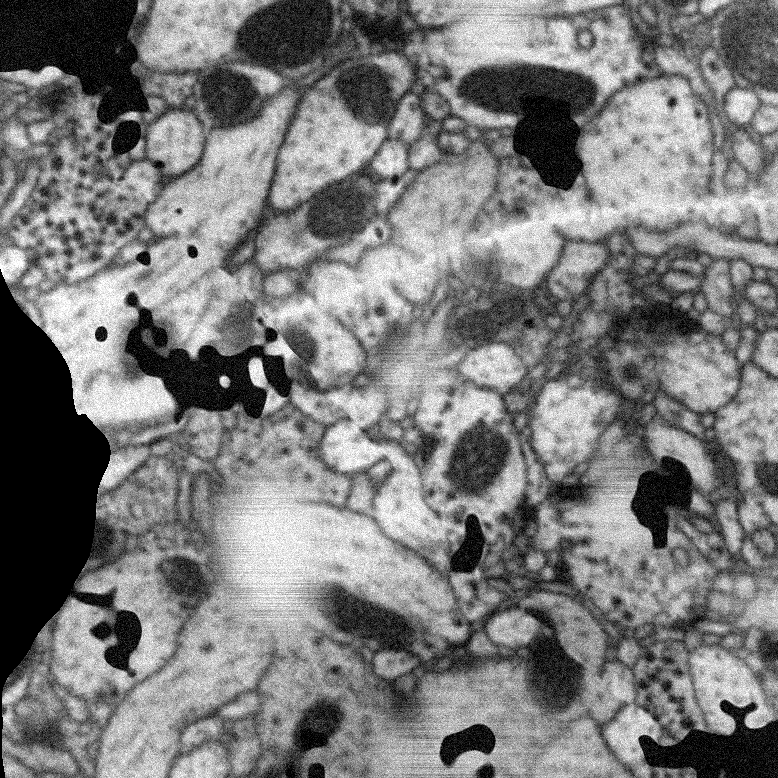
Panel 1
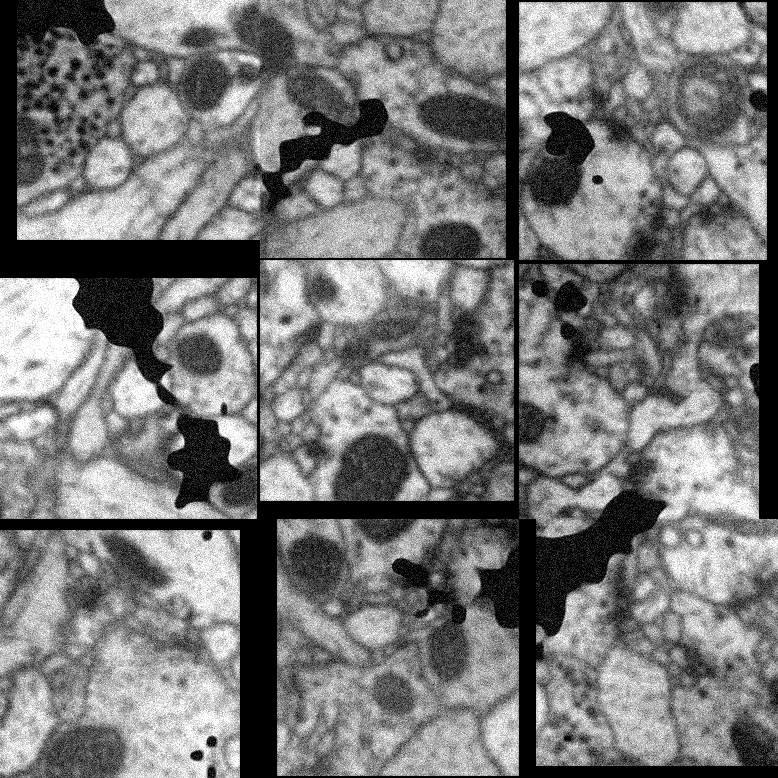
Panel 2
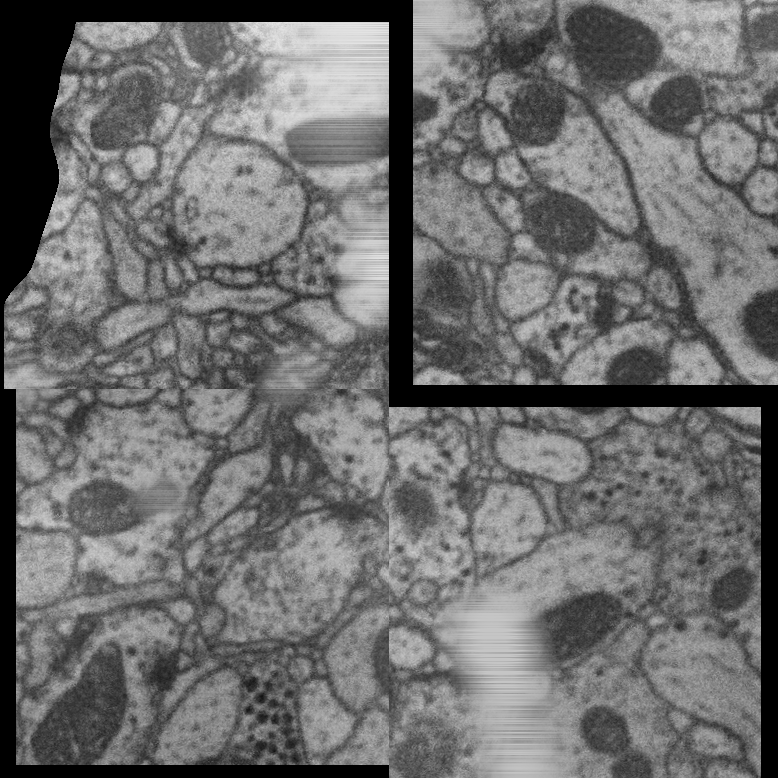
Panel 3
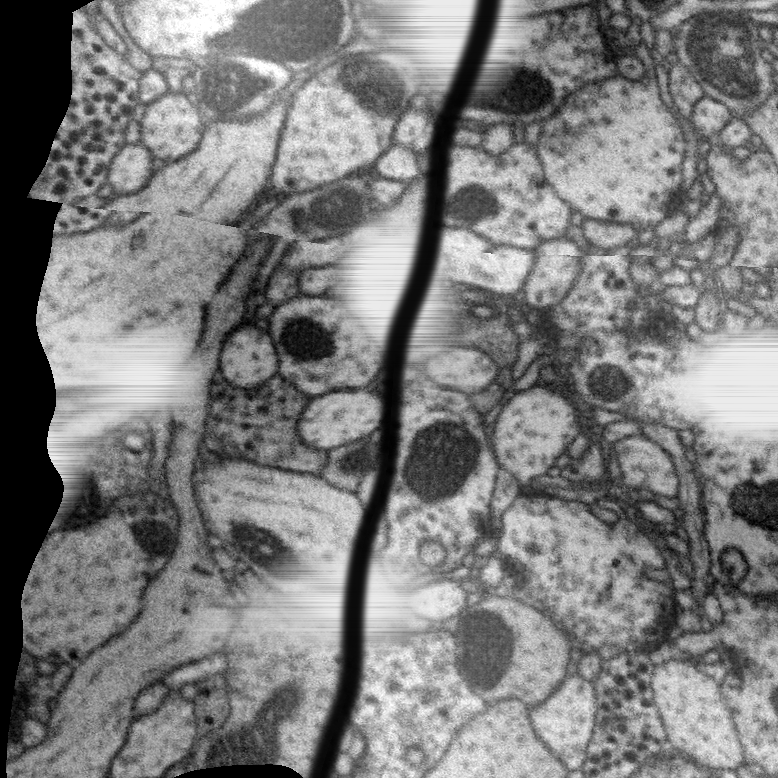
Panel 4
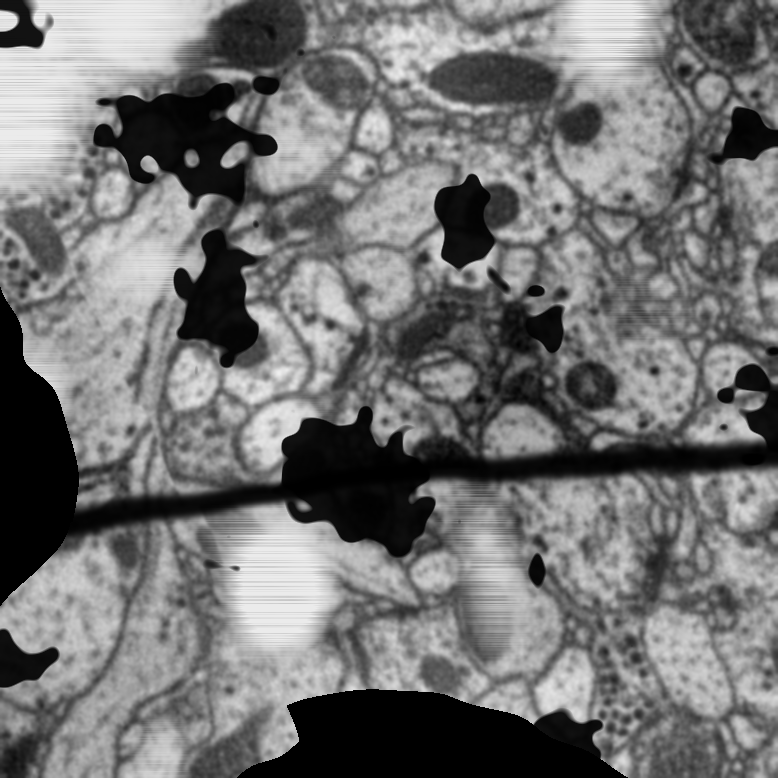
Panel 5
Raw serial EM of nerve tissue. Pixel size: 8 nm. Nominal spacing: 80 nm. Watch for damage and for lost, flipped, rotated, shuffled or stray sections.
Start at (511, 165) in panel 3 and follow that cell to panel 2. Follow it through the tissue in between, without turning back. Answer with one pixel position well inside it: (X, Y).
(326, 189)

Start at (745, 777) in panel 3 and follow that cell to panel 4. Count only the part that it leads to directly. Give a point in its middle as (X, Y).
(158, 742)

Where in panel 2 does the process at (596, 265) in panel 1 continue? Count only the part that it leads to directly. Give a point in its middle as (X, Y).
(468, 287)

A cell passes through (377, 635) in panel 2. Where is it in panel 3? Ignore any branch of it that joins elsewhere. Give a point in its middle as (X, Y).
(407, 648)

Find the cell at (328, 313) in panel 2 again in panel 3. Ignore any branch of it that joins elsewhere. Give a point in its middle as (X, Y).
(523, 287)

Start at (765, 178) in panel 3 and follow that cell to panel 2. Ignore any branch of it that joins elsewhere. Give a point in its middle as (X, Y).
(110, 165)

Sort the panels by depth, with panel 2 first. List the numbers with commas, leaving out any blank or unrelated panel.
2, 5, 4, 1, 3

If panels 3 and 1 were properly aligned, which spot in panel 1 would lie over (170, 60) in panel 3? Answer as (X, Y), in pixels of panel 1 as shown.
(711, 5)

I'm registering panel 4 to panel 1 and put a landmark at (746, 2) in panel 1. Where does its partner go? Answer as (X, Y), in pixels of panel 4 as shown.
(722, 14)

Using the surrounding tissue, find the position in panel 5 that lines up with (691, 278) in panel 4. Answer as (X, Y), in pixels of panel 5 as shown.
(659, 266)

